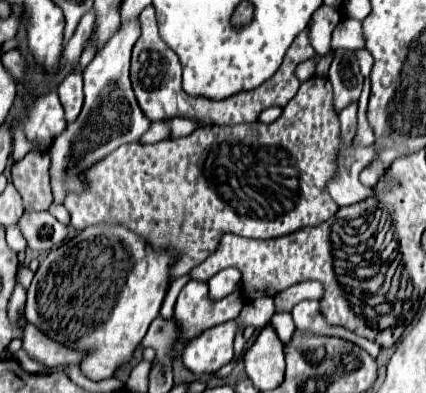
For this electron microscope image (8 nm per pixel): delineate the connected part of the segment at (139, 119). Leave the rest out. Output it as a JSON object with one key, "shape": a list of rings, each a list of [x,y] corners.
{"shape":[[[139,19],[123,21],[115,35],[97,51],[95,59],[83,69],[85,83],[85,103],[79,117],[65,127],[65,131],[51,145],[51,187],[55,203],[65,201],[67,191],[83,191],[79,175],[101,161],[107,153],[123,143],[139,141],[139,137],[149,129],[149,121],[143,117],[129,81],[129,59],[135,41],[141,35]]]}

